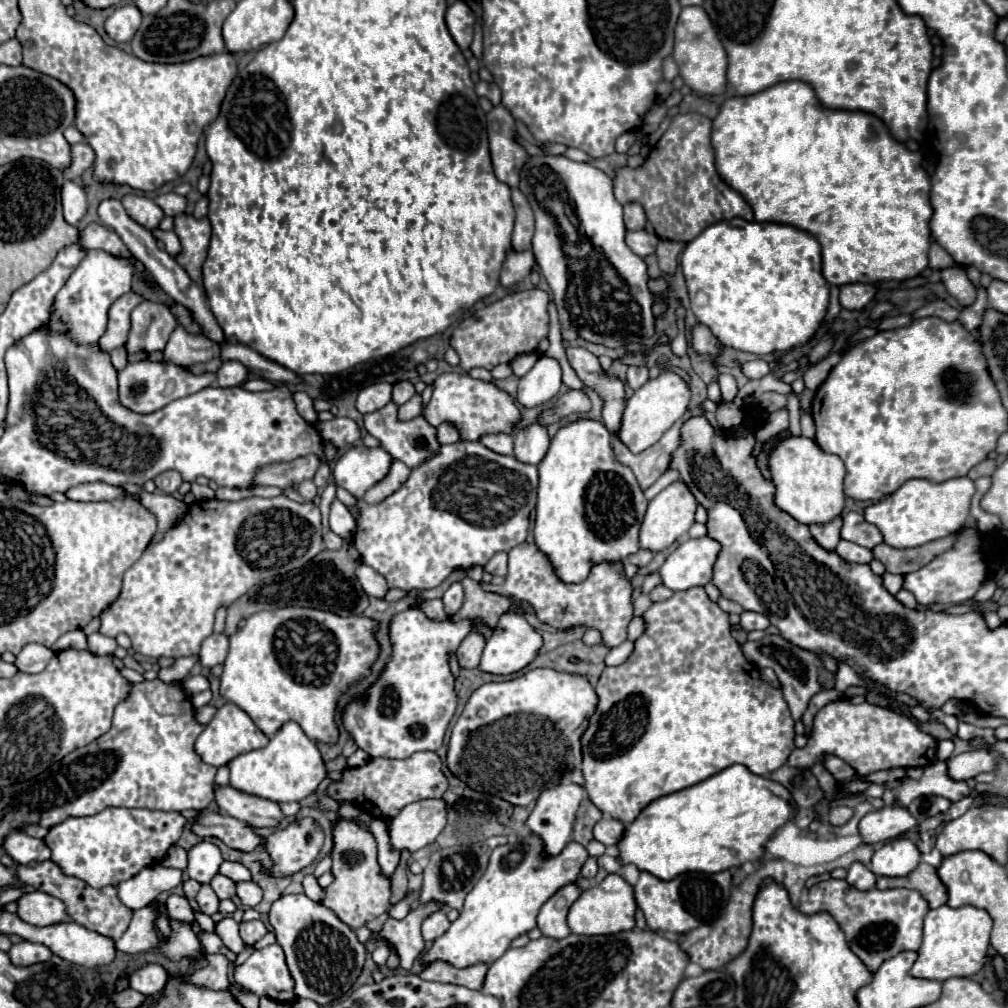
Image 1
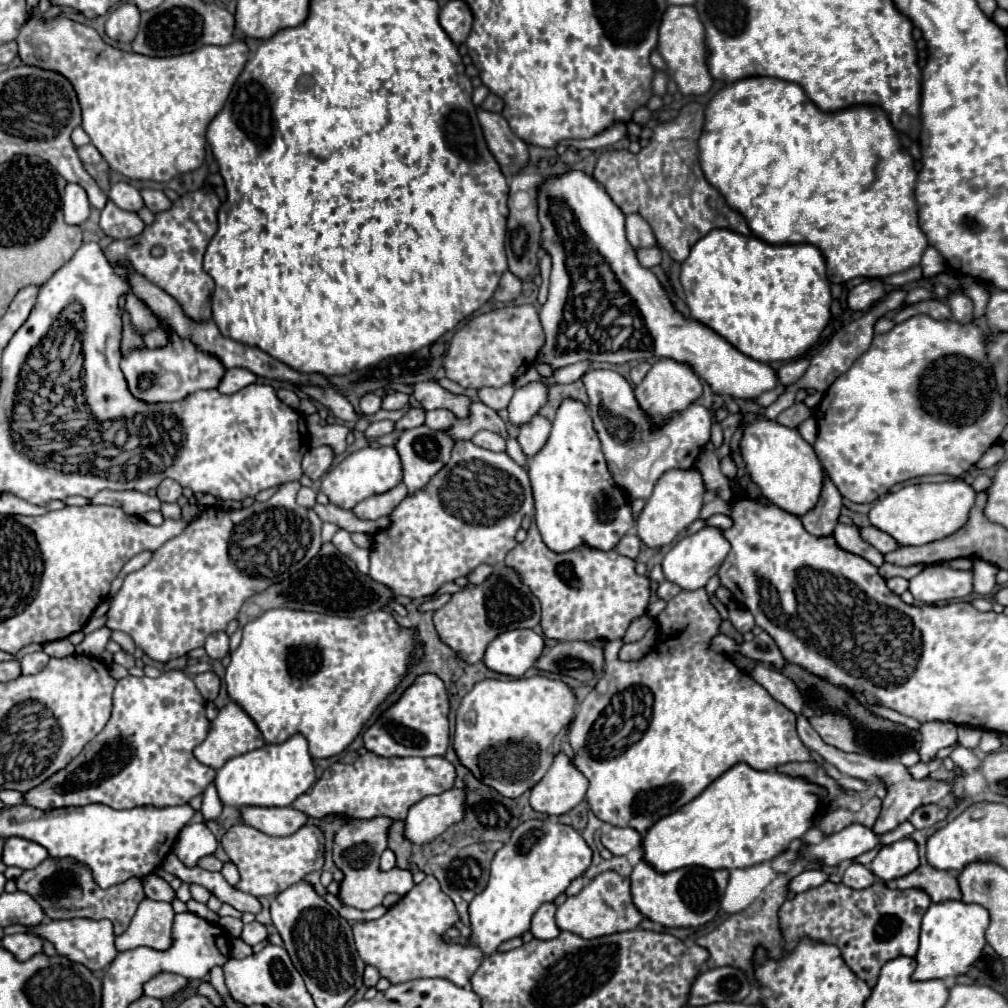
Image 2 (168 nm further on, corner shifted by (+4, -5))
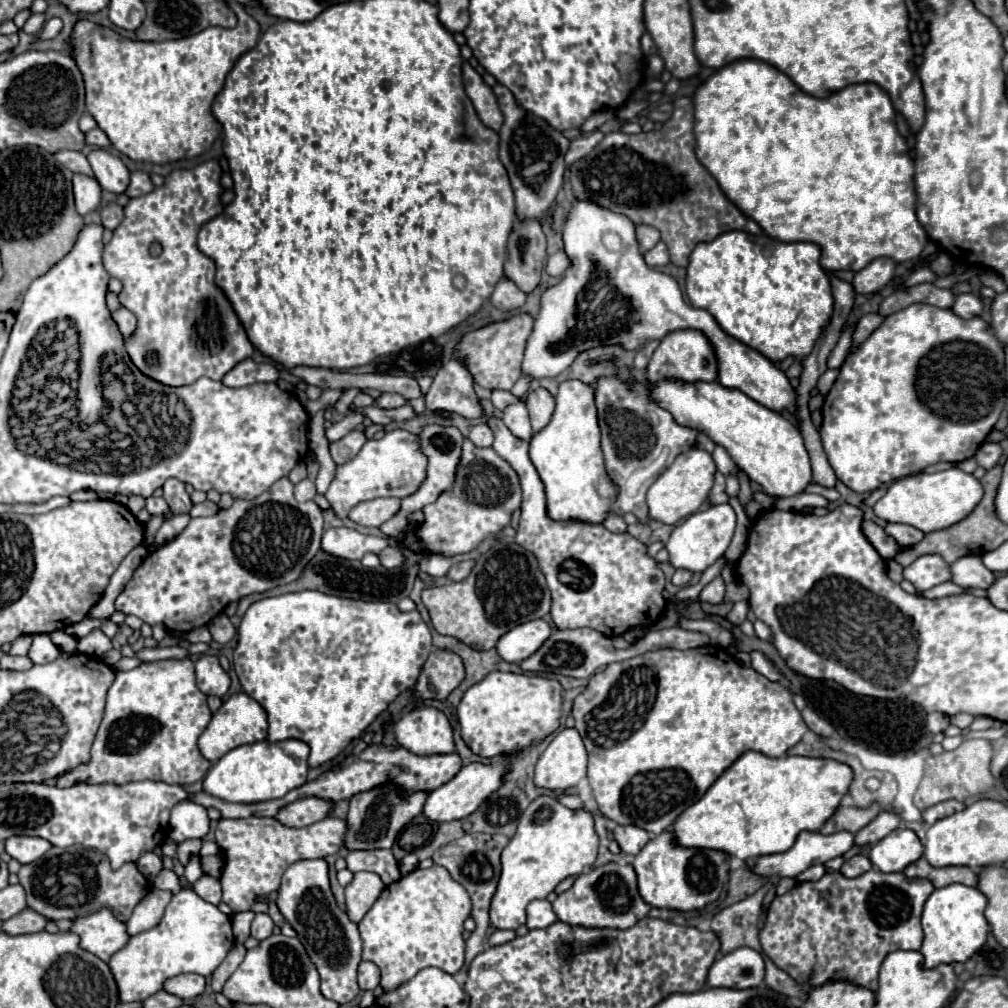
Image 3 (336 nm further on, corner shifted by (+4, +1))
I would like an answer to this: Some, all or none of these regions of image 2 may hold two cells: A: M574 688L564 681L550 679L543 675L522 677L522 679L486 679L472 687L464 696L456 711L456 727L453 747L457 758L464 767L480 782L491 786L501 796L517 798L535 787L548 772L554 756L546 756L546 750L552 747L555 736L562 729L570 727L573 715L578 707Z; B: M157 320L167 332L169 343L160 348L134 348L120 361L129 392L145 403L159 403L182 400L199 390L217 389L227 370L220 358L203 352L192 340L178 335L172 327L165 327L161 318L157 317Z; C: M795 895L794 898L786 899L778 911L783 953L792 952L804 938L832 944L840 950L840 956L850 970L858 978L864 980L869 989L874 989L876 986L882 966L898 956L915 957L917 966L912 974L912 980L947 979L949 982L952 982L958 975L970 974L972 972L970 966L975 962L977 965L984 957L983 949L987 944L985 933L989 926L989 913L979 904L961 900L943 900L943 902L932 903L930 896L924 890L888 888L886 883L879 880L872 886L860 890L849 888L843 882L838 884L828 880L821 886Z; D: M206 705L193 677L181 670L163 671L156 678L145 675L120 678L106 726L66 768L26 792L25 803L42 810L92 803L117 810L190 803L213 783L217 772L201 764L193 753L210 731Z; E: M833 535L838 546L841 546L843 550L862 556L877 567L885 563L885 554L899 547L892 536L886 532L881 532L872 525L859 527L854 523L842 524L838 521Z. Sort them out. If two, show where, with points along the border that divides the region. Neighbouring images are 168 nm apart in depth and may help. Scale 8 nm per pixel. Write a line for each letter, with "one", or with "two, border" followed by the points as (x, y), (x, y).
A: one
B: one
C: two, border (932, 903), (925, 910), (920, 920), (918, 948), (915, 956)
D: one
E: two, border (860, 527), (860, 536), (884, 555)

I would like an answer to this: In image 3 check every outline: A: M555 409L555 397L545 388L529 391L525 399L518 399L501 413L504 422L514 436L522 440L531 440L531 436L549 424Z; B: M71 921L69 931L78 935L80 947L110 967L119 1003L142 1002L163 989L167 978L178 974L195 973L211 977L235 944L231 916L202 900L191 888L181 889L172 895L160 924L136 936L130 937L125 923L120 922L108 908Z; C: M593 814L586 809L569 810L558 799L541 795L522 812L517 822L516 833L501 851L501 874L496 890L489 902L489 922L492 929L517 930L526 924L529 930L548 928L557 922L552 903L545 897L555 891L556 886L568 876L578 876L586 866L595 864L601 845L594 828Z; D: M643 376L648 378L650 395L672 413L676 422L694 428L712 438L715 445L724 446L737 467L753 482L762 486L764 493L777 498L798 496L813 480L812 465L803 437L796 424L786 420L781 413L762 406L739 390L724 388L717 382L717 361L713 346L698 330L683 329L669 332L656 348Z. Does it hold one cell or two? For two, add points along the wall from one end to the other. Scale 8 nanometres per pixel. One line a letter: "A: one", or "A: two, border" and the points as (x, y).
A: two, border (525, 399), (528, 417), (532, 435)
B: two, border (130, 937), (118, 950), (107, 963)
C: two, border (544, 898), (533, 899), (525, 907), (525, 923)
D: two, border (716, 381), (685, 383), (669, 379), (658, 381), (650, 386)

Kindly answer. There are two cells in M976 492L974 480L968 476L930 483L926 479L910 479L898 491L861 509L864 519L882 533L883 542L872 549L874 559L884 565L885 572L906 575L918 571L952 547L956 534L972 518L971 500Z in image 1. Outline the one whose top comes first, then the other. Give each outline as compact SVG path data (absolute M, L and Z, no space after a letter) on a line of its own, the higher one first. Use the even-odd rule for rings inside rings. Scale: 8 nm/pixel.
M968 476L930 483L926 479L910 479L898 491L861 509L864 519L882 533L883 542L895 549L920 547L935 539L957 534L972 518L971 500L976 492L974 480Z
M956 534L948 535L911 549L895 549L880 542L872 549L872 554L884 565L885 572L903 576L930 563L934 557L950 549L955 540Z

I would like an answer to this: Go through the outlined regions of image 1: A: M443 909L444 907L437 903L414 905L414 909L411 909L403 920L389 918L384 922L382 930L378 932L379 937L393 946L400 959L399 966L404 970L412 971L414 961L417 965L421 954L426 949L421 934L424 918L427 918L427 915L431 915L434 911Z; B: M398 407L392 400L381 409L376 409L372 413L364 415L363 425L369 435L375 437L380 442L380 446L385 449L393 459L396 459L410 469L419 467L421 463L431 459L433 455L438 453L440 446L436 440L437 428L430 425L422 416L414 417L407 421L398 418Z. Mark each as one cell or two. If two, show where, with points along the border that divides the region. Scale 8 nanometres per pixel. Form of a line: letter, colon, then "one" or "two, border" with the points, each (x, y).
A: one
B: one

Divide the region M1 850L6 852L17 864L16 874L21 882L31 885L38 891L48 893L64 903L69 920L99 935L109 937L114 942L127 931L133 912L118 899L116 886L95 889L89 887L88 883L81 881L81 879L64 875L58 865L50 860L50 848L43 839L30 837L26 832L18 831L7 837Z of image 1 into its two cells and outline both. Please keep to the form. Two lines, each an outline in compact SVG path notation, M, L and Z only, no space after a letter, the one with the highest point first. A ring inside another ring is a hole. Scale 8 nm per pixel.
M24 831L11 833L4 841L2 851L6 852L15 864L35 865L50 860L51 852L43 839L30 837Z
M52 860L42 861L42 863L35 865L17 864L16 874L20 881L26 885L31 885L38 891L48 893L48 895L60 899L60 901L64 903L64 906L66 906L69 920L99 935L109 937L109 939L113 939L114 942L120 939L127 931L128 926L130 926L133 912L118 899L116 886L106 886L100 889L89 887L88 883L81 881L81 879L64 875L62 870L59 869L58 865L55 865Z

